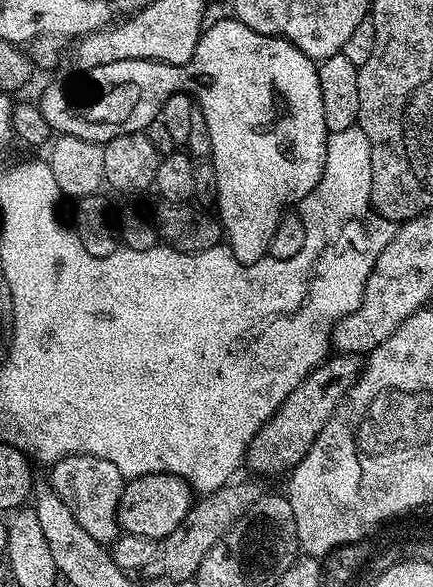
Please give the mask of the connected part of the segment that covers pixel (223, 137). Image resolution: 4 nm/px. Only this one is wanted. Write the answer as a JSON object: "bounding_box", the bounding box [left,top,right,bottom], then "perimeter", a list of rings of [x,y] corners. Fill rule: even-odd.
{"bounding_box":[187,17,329,261],"perimeter":[[[228,17],[219,19],[215,24],[208,26],[200,35],[195,46],[195,55],[187,62],[189,67],[189,77],[197,77],[199,82],[199,93],[195,97],[197,100],[197,110],[205,113],[205,125],[209,125],[209,137],[211,138],[210,162],[217,173],[217,218],[225,232],[226,242],[231,242],[230,254],[239,257],[243,255],[248,260],[254,261],[262,259],[271,250],[271,239],[279,230],[281,217],[279,214],[286,209],[290,203],[298,204],[317,185],[317,181],[323,172],[325,165],[325,149],[327,148],[327,136],[329,134],[325,125],[325,109],[321,109],[321,81],[319,80],[319,68],[316,60],[310,59],[297,45],[293,45],[284,39],[278,39],[265,33],[257,33],[249,29],[240,19]]]}

